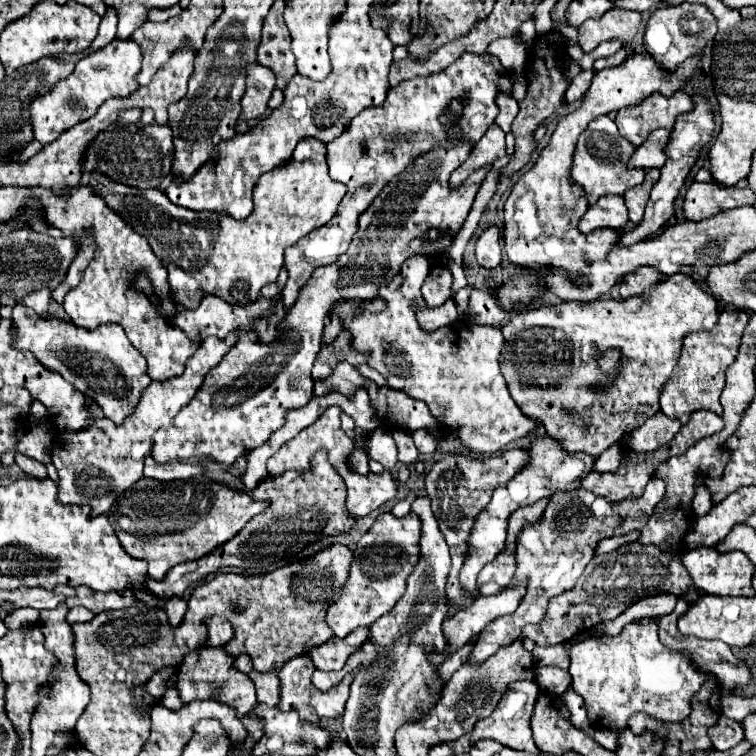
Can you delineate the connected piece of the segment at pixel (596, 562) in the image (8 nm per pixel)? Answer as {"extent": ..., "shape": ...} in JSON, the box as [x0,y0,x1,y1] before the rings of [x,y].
{"extent":[523,542,705,646],"shape":[[[631,542],[623,544],[621,548],[609,554],[595,556],[581,574],[581,580],[575,584],[575,588],[549,600],[547,614],[539,624],[523,628],[523,638],[531,638],[537,646],[563,644],[563,640],[577,636],[579,628],[587,630],[601,622],[615,620],[627,606],[655,594],[675,594],[677,598],[683,598],[687,604],[693,604],[705,592],[695,588],[689,580],[689,574],[681,564],[681,554],[683,546],[667,546],[665,552],[661,552],[661,548],[653,544],[649,546]]]}

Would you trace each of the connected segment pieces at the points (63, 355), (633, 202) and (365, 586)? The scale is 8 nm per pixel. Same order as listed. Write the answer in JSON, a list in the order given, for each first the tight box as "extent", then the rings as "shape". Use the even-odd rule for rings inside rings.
[{"extent":[11,304,151,424],"shape":[[[17,304],[13,308],[11,324],[13,348],[33,352],[45,368],[49,368],[51,372],[59,372],[79,392],[93,398],[105,412],[105,416],[111,418],[115,424],[121,424],[135,410],[141,392],[151,382],[151,378],[147,376],[145,358],[137,348],[133,348],[133,344],[127,340],[125,332],[117,324],[105,324],[89,332],[57,316],[41,316],[23,304]]]},{"extent":[625,168,659,224],"shape":[[[657,168],[647,170],[645,182],[635,186],[635,188],[629,188],[629,192],[625,192],[625,202],[627,202],[627,208],[629,208],[629,220],[633,224],[639,224],[643,220],[643,210],[647,206],[649,192],[651,192],[651,188],[657,180],[659,180],[659,170]]]},{"extent":[327,512,421,638],"shape":[[[385,512],[377,516],[375,524],[357,542],[345,586],[341,586],[341,592],[327,608],[327,624],[333,628],[335,636],[345,638],[355,628],[373,624],[373,620],[387,614],[397,604],[405,594],[405,584],[409,572],[413,572],[413,564],[417,564],[417,556],[421,556],[417,548],[419,538],[421,520],[417,514],[409,512],[407,516],[397,518],[391,512]]]}]

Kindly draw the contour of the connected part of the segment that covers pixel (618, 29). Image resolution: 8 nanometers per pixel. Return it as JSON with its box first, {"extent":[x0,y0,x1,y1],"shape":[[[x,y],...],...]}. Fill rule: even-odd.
{"extent":[579,8,641,52],"shape":[[[611,8],[601,16],[601,20],[587,20],[579,28],[579,46],[583,52],[591,52],[599,46],[599,42],[621,38],[623,42],[631,42],[641,26],[641,14],[629,12],[623,8]]]}

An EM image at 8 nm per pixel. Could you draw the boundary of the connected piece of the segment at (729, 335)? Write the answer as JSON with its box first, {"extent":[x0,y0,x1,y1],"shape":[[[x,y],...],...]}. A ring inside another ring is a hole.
{"extent":[661,310,749,424],"shape":[[[723,310],[719,314],[717,326],[711,332],[693,332],[685,336],[681,358],[673,370],[673,376],[661,390],[661,412],[665,416],[675,418],[681,424],[687,424],[689,416],[695,410],[711,410],[717,416],[723,414],[719,396],[725,386],[725,370],[729,368],[729,362],[733,362],[737,356],[747,320],[749,314],[743,310]]]}

